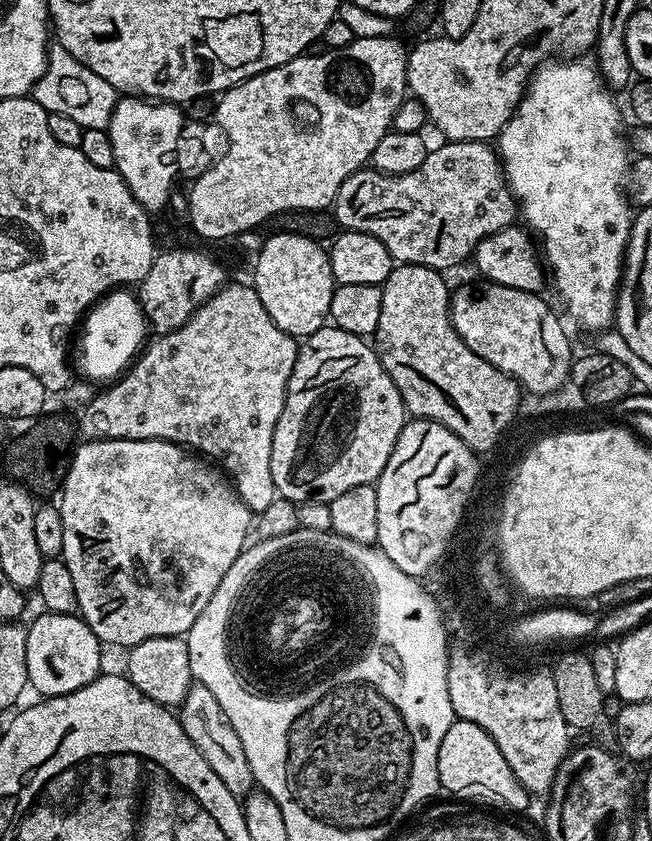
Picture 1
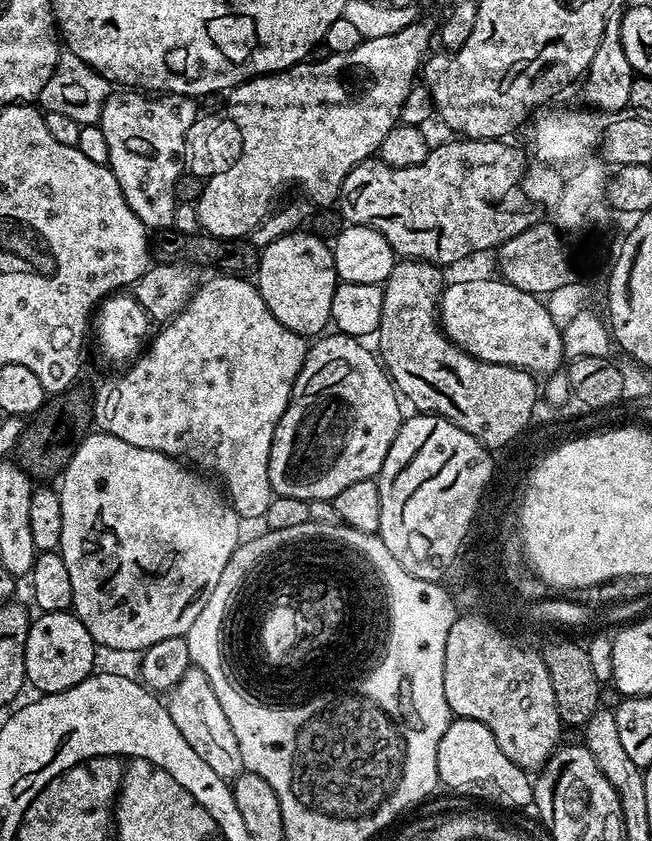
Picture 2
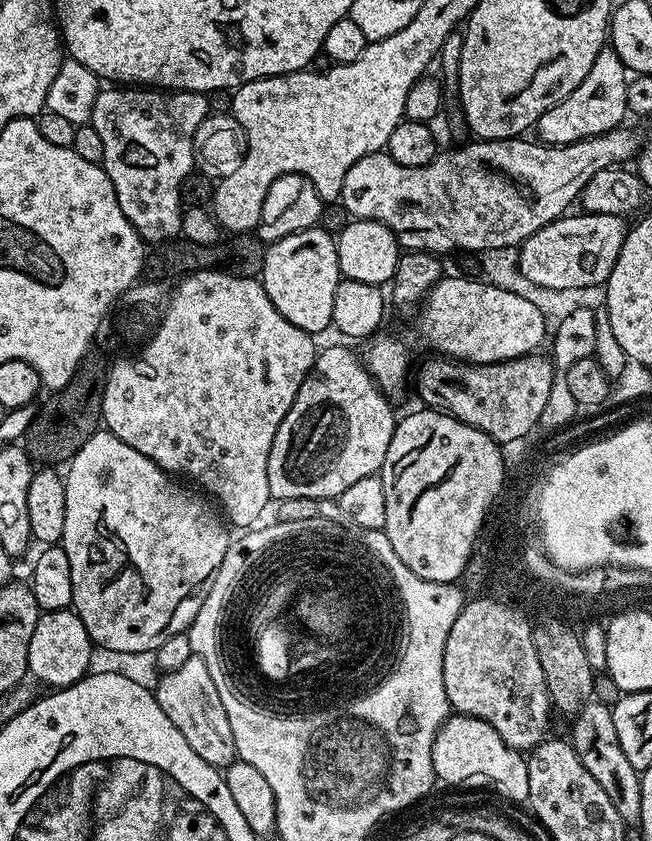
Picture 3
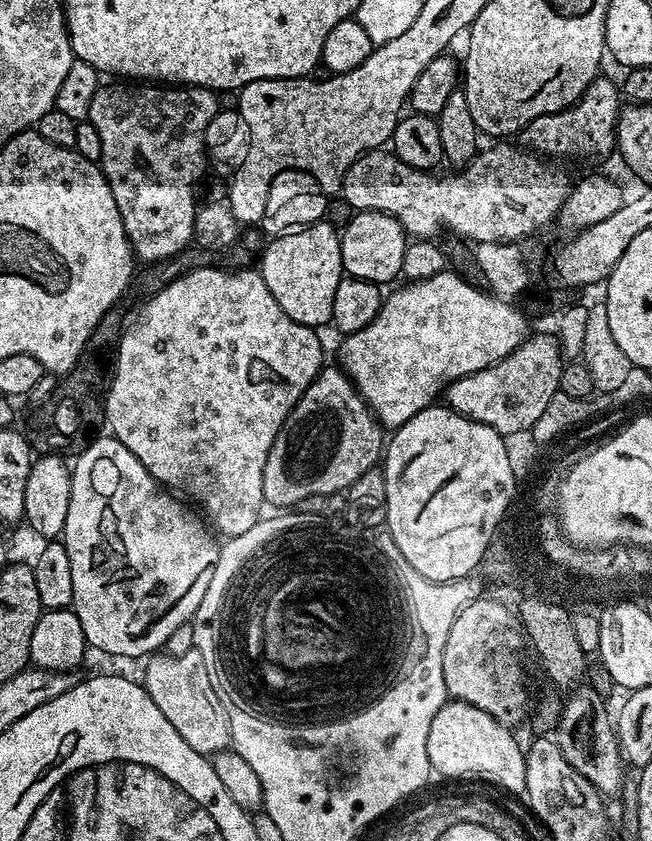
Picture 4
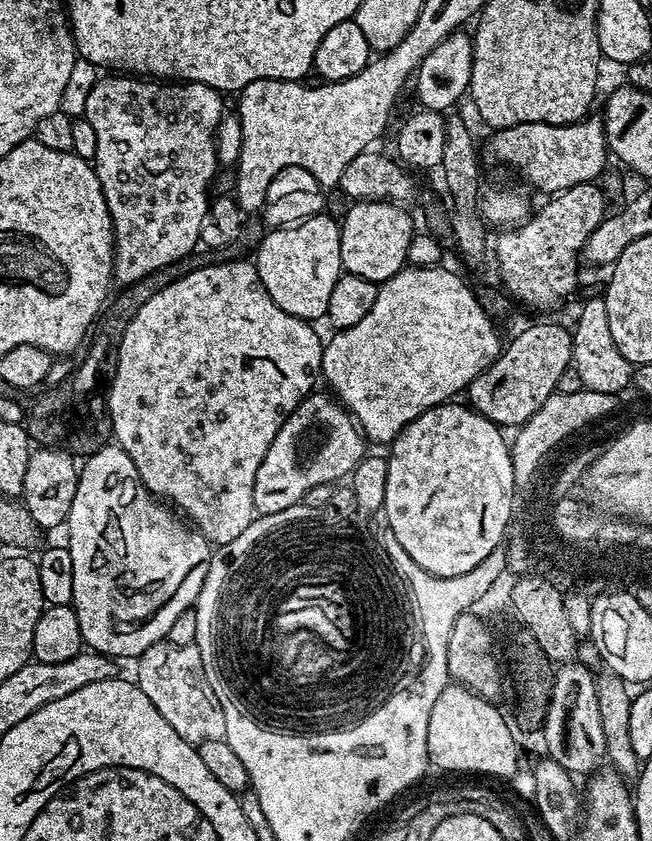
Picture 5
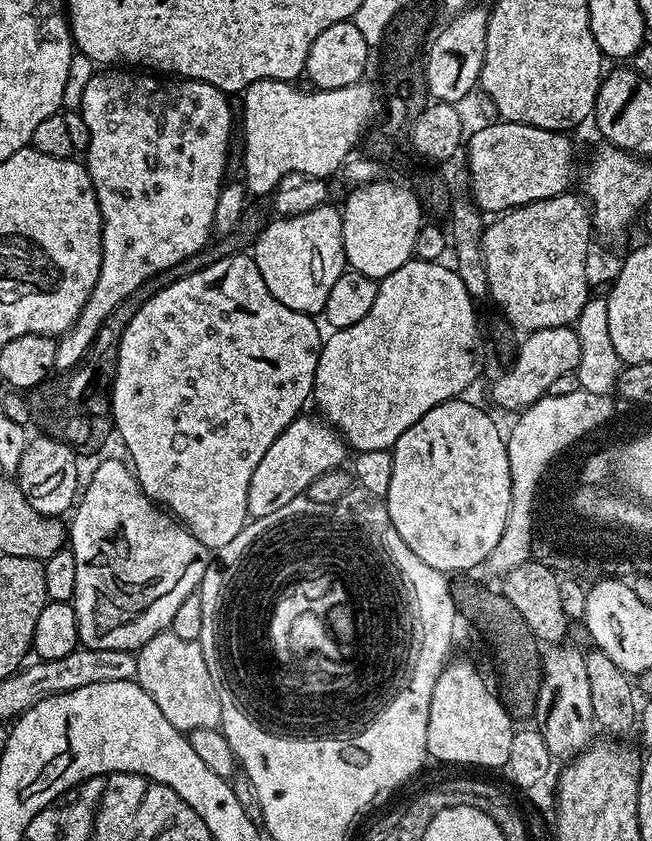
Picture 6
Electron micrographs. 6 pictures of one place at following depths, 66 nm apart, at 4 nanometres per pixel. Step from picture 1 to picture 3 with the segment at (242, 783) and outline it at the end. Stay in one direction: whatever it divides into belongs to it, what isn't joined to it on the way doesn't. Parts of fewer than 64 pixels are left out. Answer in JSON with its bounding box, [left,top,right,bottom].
[154,654,237,770]

